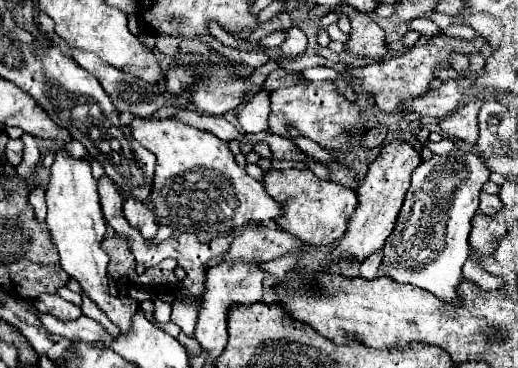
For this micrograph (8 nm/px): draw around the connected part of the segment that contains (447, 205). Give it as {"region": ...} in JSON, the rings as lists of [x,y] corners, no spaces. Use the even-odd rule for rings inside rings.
{"region":[[[452,151],[422,161],[414,169],[406,203],[382,249],[380,269],[398,283],[410,283],[446,303],[458,305],[462,265],[470,255],[470,221],[478,211],[478,195],[488,177],[490,171],[476,153]]]}

